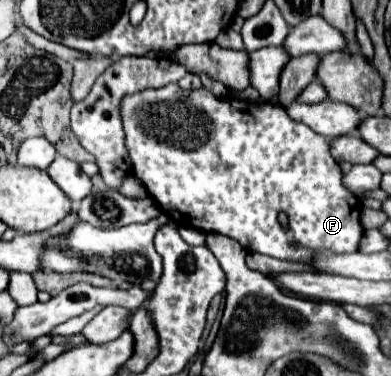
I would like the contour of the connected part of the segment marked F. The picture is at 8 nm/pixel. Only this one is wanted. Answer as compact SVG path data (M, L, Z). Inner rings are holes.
M173 83L159 91L141 91L139 95L131 95L131 97L123 99L123 129L127 131L127 151L133 161L133 175L145 185L149 195L159 203L161 211L169 219L173 219L177 225L195 227L205 233L213 231L213 233L231 237L231 239L239 241L249 253L261 253L261 255L269 255L269 257L275 257L281 261L295 261L295 263L305 263L305 265L311 263L319 251L355 253L359 249L359 243L363 237L363 225L359 221L361 203L359 203L359 199L355 199L355 195L351 195L343 187L341 167L329 153L329 141L323 135L311 131L307 125L289 119L289 115L285 113L285 109L281 105L275 105L275 103L255 105L255 103L241 101L241 99L215 99L203 87L199 91L183 91L179 85ZM279 211L285 211L289 217L289 235L277 221Z

